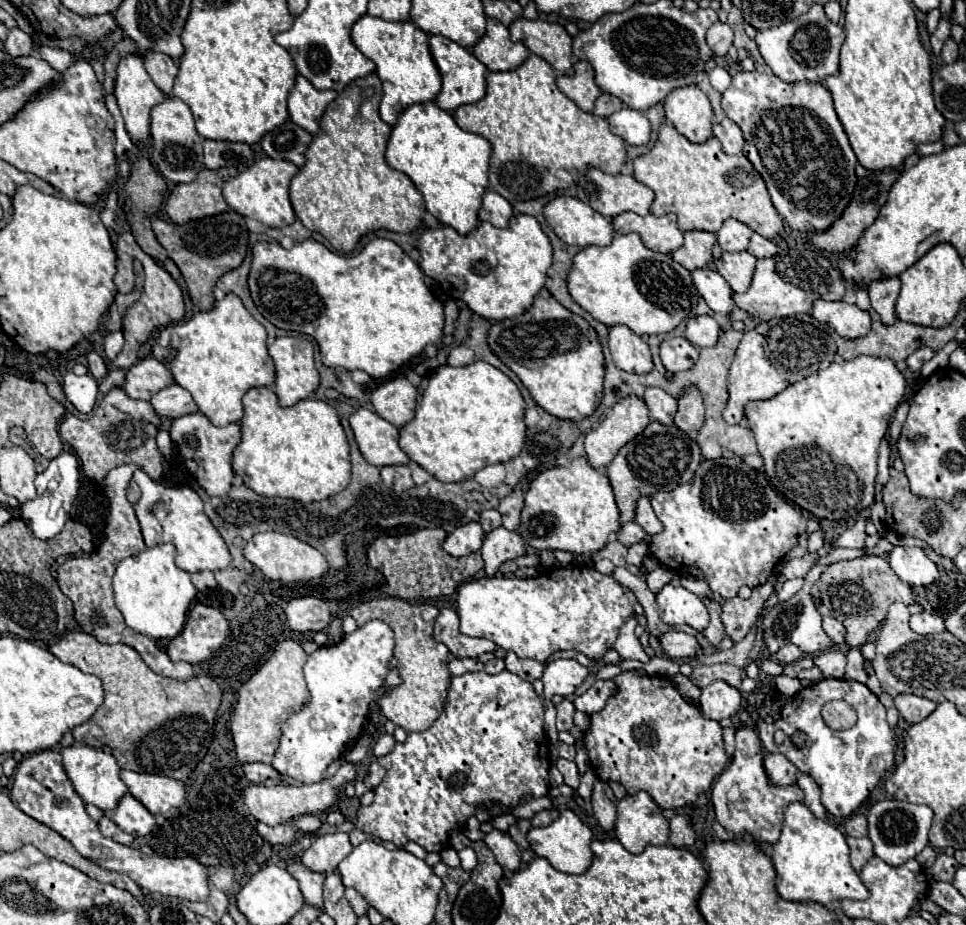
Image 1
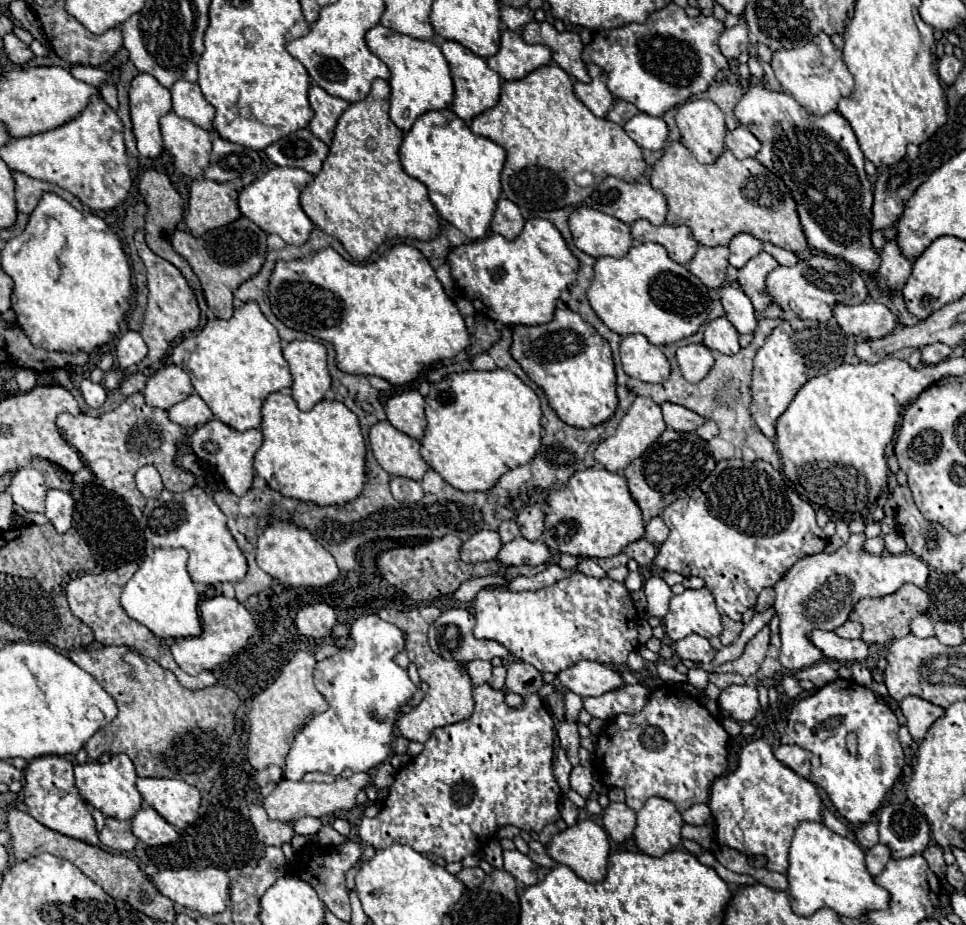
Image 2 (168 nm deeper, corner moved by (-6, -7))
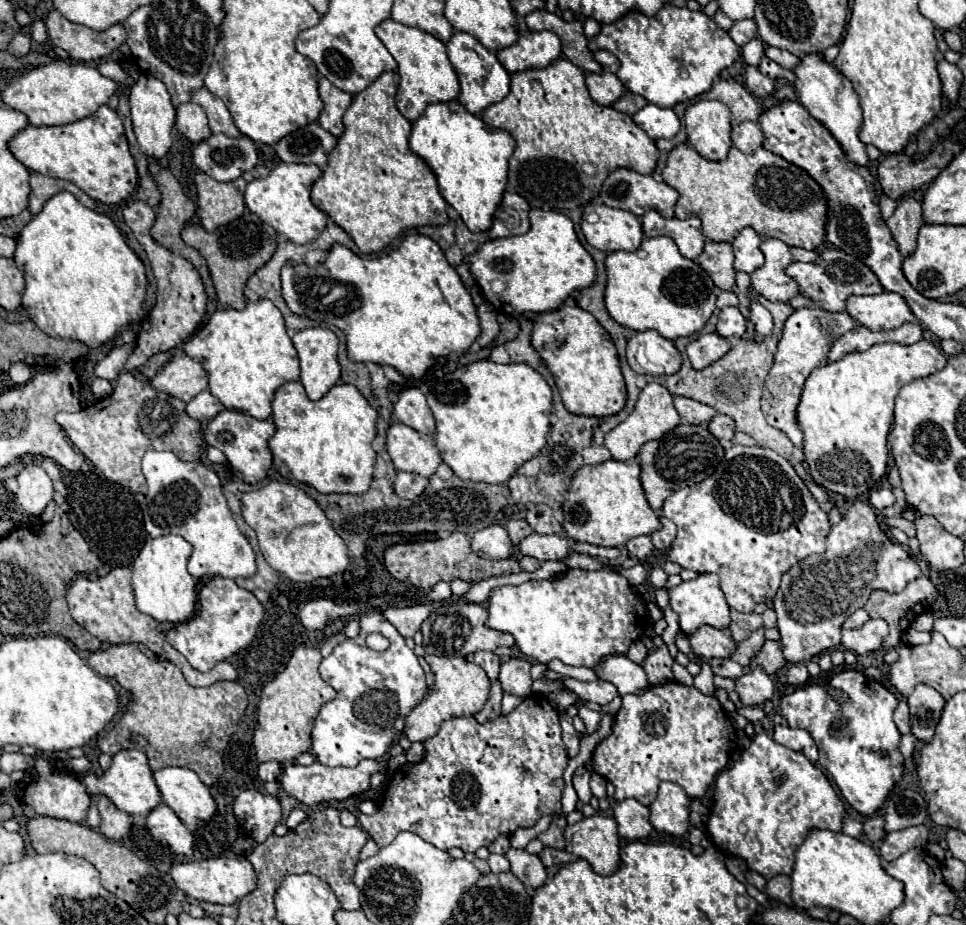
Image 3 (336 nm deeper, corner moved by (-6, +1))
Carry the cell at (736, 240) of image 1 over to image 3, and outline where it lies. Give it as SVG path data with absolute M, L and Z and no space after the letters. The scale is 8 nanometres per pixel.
M744 228L738 238L732 242L732 248L734 248L734 268L736 270L742 270L742 272L752 272L756 270L758 266L764 264L764 256L760 252L760 242L762 242L762 236L756 234L752 228Z

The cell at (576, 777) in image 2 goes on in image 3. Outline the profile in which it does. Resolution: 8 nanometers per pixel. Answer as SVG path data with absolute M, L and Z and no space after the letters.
M582 766L582 768L578 768L574 772L574 778L572 778L572 784L574 784L576 792L578 792L578 798L584 804L590 802L590 798L592 798L592 792L590 792L590 778L592 778L592 774L594 774L594 770L588 770L586 766Z

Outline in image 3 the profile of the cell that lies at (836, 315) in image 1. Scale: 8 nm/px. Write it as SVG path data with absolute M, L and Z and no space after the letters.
M882 292L882 294L874 294L874 296L850 296L846 300L846 312L858 324L862 324L870 330L894 330L894 328L902 326L904 322L914 320L914 314L910 312L906 300L900 294L892 294L892 292Z

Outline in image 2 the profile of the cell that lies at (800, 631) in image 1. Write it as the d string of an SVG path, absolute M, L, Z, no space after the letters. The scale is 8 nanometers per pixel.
M812 632L812 642L824 652L826 658L838 662L862 662L868 656L868 644L864 640L846 640L836 636L834 632Z

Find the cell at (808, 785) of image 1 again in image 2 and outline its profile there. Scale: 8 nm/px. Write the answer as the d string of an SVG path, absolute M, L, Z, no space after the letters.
M824 810L824 824L832 830L832 832L836 832L836 834L840 834L840 836L848 836L848 826L840 820L840 818L836 818L832 812L828 812L828 810Z

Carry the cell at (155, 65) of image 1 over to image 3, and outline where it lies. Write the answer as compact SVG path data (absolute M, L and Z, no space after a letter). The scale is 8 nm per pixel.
M198 88L190 96L192 96L192 102L194 104L200 104L200 108L204 108L204 112L208 116L208 124L210 124L212 134L242 136L240 130L234 126L226 104L218 96L214 96L212 92L208 92L206 88Z

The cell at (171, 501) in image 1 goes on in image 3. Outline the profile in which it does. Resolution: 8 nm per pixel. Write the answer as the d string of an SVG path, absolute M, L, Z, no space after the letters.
M150 450L142 458L142 472L148 482L146 504L150 518L146 530L152 538L164 536L170 530L188 540L194 548L188 558L188 572L194 578L250 578L256 572L254 550L238 530L214 470L202 466L202 462L182 462L172 452Z

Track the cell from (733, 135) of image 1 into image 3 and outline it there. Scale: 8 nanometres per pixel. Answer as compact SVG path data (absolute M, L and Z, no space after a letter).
M746 120L732 126L732 144L744 154L752 154L758 146L762 146L762 140L764 136L756 122Z

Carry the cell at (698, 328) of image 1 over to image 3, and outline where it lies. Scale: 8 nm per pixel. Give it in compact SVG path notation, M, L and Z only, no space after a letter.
M722 308L718 314L716 334L726 340L738 340L746 334L746 318L740 314L738 308Z

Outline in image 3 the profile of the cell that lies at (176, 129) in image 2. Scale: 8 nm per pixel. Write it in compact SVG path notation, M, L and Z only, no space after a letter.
M190 102L180 104L176 108L176 130L184 138L188 138L192 144L200 144L208 140L208 136L212 136L204 110Z

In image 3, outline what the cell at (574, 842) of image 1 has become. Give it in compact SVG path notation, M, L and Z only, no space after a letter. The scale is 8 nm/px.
M590 816L564 830L566 852L592 864L596 874L608 876L618 868L620 838L616 822L608 816Z

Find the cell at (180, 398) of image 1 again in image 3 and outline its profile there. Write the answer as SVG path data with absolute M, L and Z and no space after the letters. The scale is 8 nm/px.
M208 390L200 392L198 396L194 396L188 404L186 404L186 412L188 416L192 416L194 420L212 420L216 414L220 414L224 410L224 406L220 404L220 400L216 400Z

